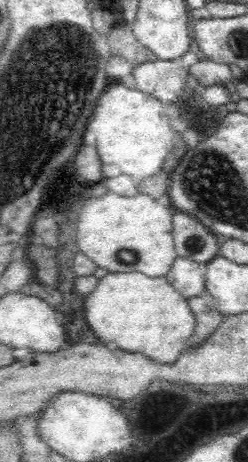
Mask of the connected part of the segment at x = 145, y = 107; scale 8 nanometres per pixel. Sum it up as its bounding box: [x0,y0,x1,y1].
[87,81,175,181]

